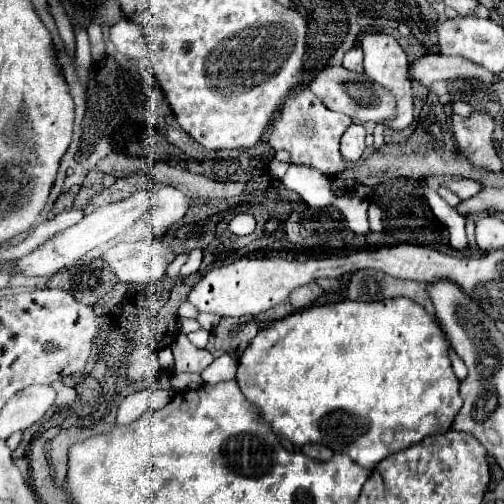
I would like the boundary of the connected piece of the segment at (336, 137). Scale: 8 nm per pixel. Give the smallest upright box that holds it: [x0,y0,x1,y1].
[268,88,352,176]

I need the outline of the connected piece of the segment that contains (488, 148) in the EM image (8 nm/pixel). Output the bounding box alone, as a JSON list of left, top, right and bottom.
[452,112,502,172]

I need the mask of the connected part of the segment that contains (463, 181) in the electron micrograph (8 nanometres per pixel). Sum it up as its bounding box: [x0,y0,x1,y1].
[446,178,482,200]

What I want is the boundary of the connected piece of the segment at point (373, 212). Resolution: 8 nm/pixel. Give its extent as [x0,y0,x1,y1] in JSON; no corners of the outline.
[368,204,384,232]

